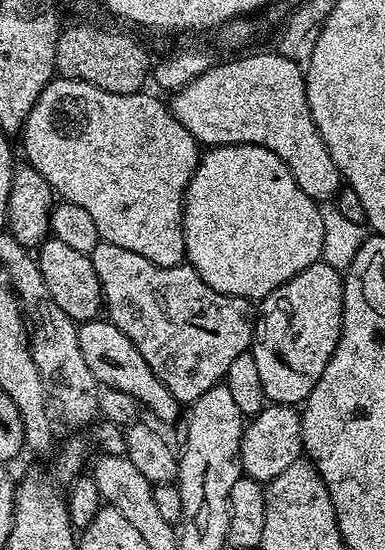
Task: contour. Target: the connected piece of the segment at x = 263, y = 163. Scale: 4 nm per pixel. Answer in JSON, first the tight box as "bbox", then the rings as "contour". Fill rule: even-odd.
{"bbox":[184,144,322,302],"contour":[[[231,144],[230,146],[218,146],[217,148],[209,147],[201,155],[200,164],[194,170],[194,174],[188,183],[188,189],[184,192],[184,255],[187,263],[191,264],[192,269],[214,290],[218,290],[227,296],[240,296],[249,302],[259,302],[268,296],[278,286],[290,282],[306,266],[317,263],[322,254],[322,208],[317,201],[311,200],[302,190],[298,190],[298,182],[294,174],[278,158],[278,154],[270,154],[262,146],[253,144]]]}

